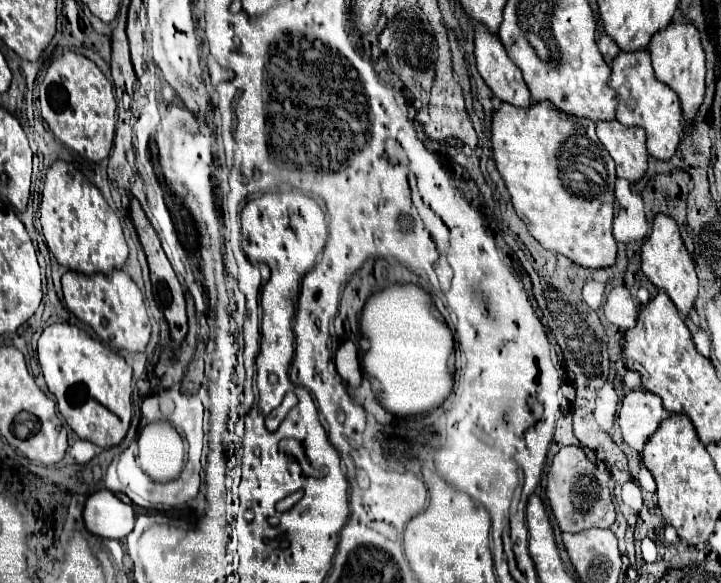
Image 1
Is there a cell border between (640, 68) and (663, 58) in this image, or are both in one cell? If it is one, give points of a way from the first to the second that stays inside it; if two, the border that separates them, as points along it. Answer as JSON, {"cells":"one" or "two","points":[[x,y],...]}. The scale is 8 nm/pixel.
{"cells":"two","points":[[647,49],[651,55],[651,64],[656,77],[662,83],[670,86],[671,90],[674,90],[675,94],[678,94],[680,98],[686,129]]}

